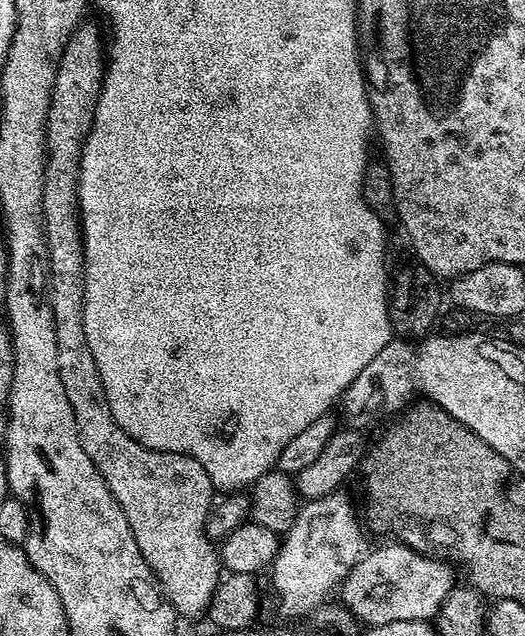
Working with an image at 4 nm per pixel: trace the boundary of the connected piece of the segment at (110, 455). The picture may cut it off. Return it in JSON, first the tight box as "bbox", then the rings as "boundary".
{"bbox":[42,23,220,617],"boundary":[[[89,23],[83,24],[81,27],[75,29],[74,34],[70,37],[70,42],[64,47],[64,55],[58,60],[56,83],[50,93],[50,110],[48,111],[48,119],[46,120],[46,178],[44,179],[42,223],[46,227],[46,246],[48,246],[48,255],[50,256],[50,306],[52,307],[54,326],[56,327],[56,359],[58,360],[58,370],[60,371],[60,383],[64,383],[64,395],[68,395],[68,403],[72,403],[72,411],[76,415],[76,427],[80,435],[80,443],[84,447],[84,451],[88,451],[92,463],[96,463],[96,471],[100,471],[104,483],[108,483],[108,487],[112,491],[116,503],[120,503],[120,511],[124,511],[124,515],[128,519],[128,527],[132,527],[132,535],[136,539],[136,547],[140,547],[140,551],[150,568],[153,580],[160,586],[166,600],[174,606],[175,614],[182,616],[183,613],[186,617],[198,617],[201,613],[203,616],[209,610],[214,589],[218,586],[220,580],[220,553],[216,548],[215,542],[205,533],[205,520],[208,519],[210,508],[216,501],[214,484],[210,481],[208,471],[204,471],[204,467],[200,467],[200,463],[196,463],[196,459],[192,459],[188,455],[180,455],[179,453],[161,453],[155,449],[145,449],[140,443],[136,443],[136,439],[132,439],[122,430],[120,423],[116,423],[116,419],[112,419],[112,411],[108,407],[106,396],[104,395],[104,383],[96,371],[96,363],[92,359],[92,351],[88,351],[88,339],[84,335],[86,260],[84,259],[84,251],[82,250],[82,219],[78,212],[78,163],[82,159],[82,143],[86,140],[88,134],[90,134],[90,128],[94,122],[96,103],[102,90],[102,79],[106,76],[107,64],[108,53],[104,48],[104,37],[102,41],[101,35]]]}

